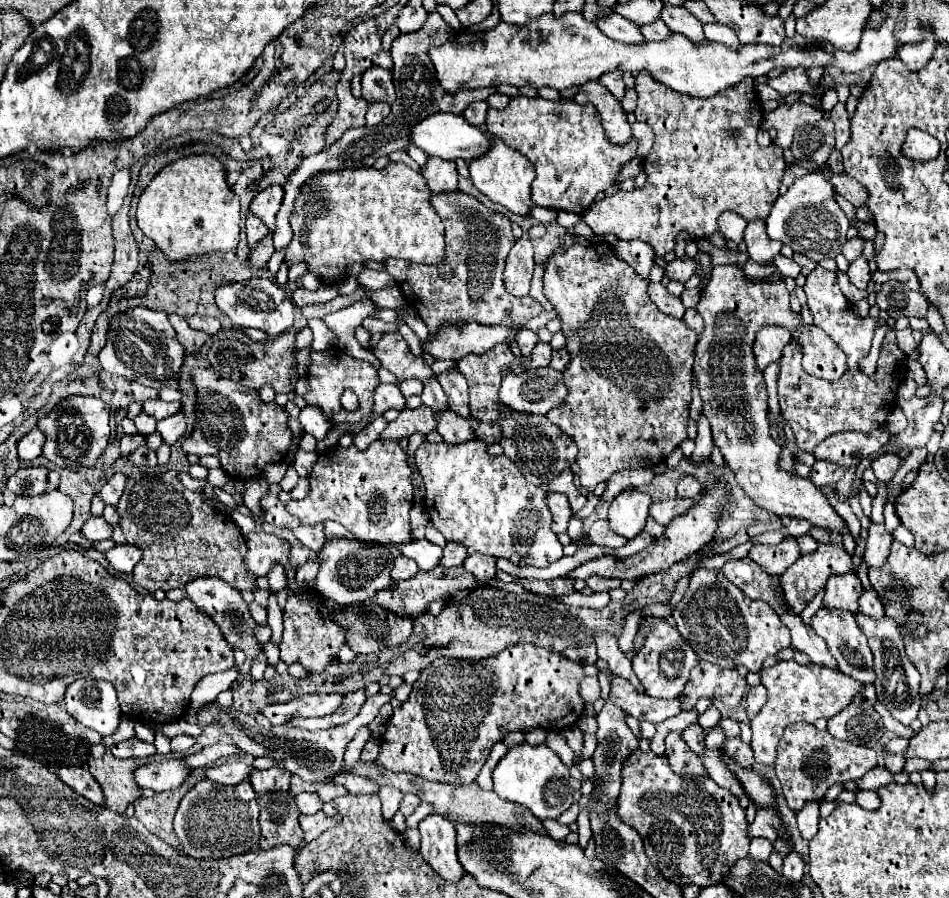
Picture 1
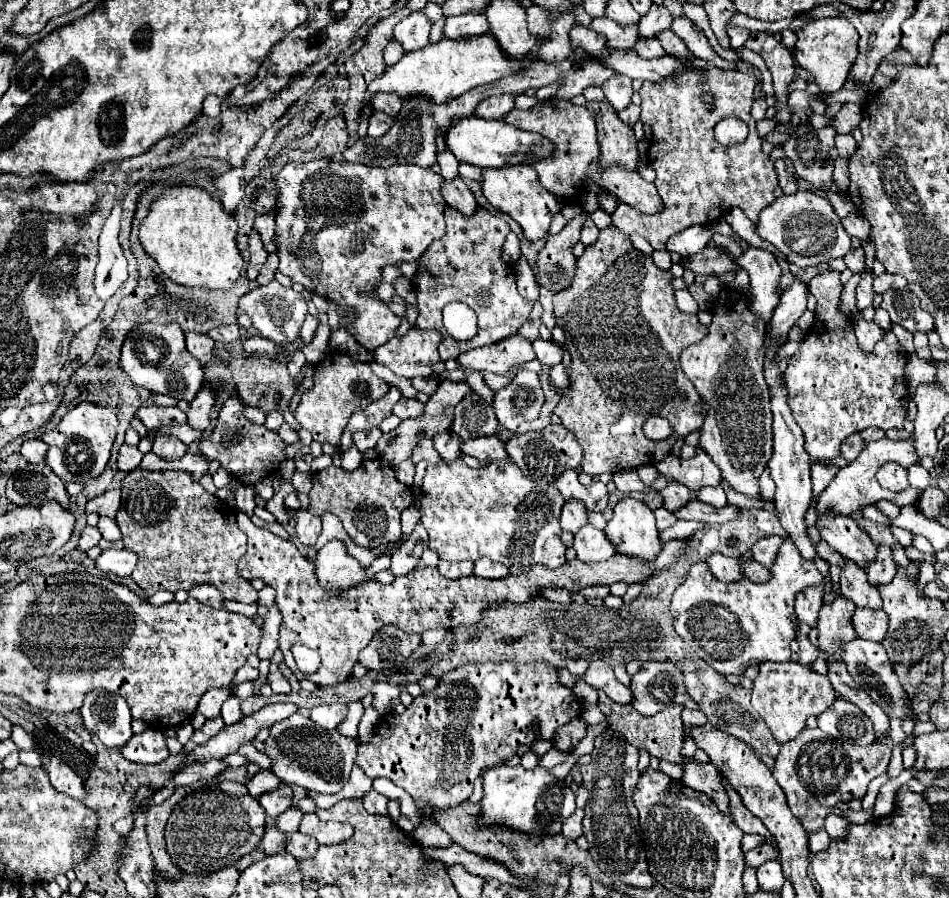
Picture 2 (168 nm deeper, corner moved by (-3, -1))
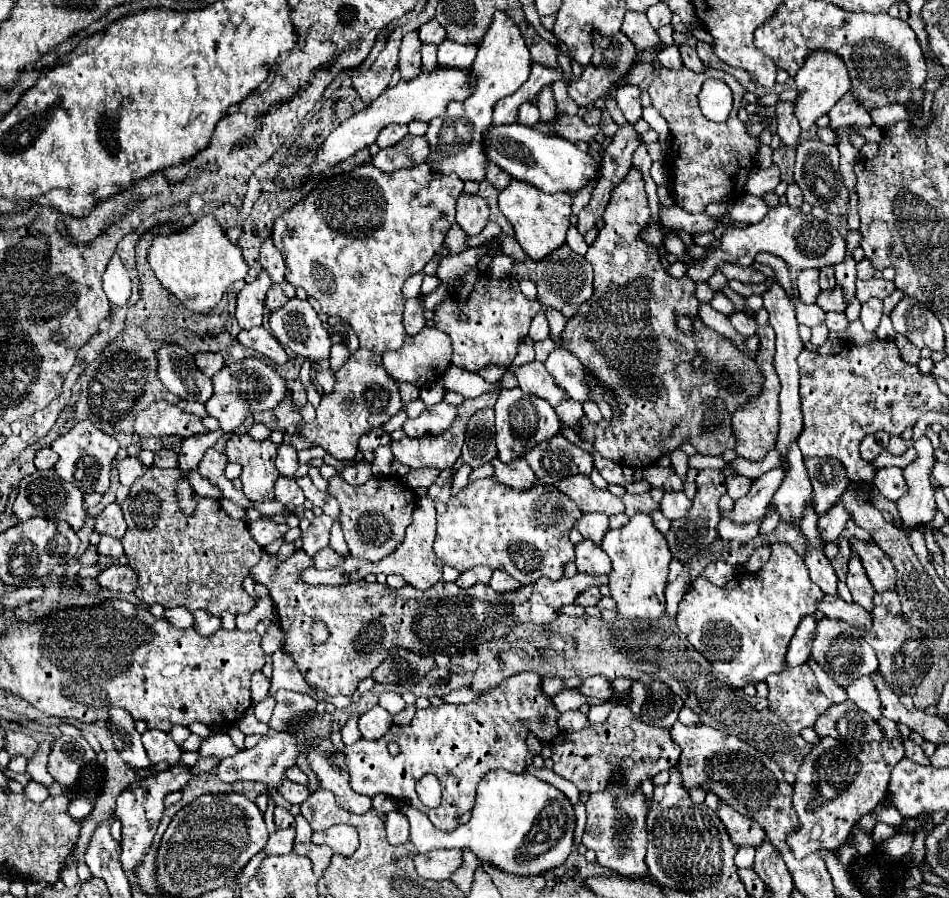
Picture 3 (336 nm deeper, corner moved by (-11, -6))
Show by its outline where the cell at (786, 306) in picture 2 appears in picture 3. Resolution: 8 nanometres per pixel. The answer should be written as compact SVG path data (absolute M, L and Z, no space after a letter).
M803 269L797 277L799 287L799 299L807 303L815 303L815 297L819 293L819 271L817 269Z

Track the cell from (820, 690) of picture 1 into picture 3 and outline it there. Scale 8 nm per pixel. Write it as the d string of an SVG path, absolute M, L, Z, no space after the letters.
M807 663L795 669L785 669L775 677L769 677L767 687L769 687L769 709L775 715L779 715L793 733L799 733L803 727L811 727L815 719L823 715L825 709L831 705L831 701L819 691L815 675Z

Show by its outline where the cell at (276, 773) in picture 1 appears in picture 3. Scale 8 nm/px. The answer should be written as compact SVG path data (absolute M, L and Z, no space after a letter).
M275 807L273 817L275 817L273 821L275 821L277 829L291 829L291 827L295 827L295 817L289 811L281 809L281 807Z

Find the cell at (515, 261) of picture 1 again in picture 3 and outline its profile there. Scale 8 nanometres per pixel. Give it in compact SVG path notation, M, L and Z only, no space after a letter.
M551 309L551 313L547 313L547 317L549 317L549 327L551 327L551 337L559 337L567 319L555 309Z

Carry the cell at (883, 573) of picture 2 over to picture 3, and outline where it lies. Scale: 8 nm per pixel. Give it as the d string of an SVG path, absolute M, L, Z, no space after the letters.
M875 593L873 603L875 603L875 607L877 607L877 605L887 607L887 611L893 613L893 615L901 615L901 605L899 605L897 593Z

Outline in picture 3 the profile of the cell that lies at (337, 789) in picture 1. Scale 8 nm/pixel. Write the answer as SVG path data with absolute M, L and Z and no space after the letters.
M297 815L297 827L295 827L295 843L307 843L311 841L311 827L303 815Z

